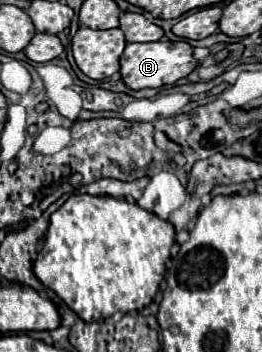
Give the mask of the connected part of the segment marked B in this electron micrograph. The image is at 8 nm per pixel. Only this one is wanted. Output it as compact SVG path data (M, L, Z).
M158 40L158 42L144 42L144 44L126 44L126 50L122 54L120 60L120 74L122 80L128 88L132 90L140 90L140 88L162 88L162 86L170 86L176 80L188 76L194 68L198 66L198 62L192 56L192 46L184 40L178 42L170 42L170 40Z

